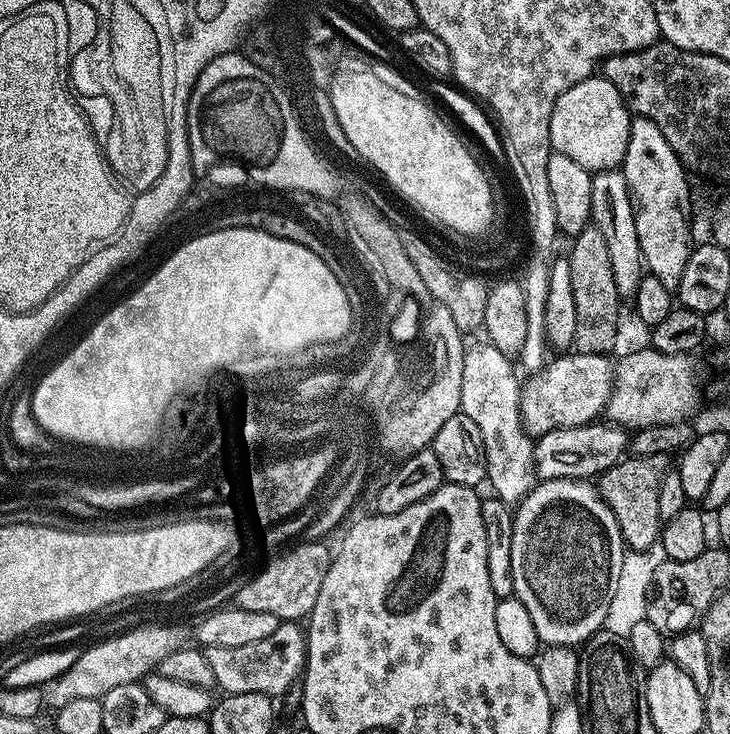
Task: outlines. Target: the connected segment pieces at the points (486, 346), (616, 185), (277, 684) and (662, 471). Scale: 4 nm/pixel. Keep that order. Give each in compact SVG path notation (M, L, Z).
M489 342L469 343L464 350L462 362L462 398L460 411L464 412L482 434L484 453L488 463L487 483L497 497L509 506L520 501L534 487L534 465L532 462L533 441L524 433L520 425L521 381L516 381L513 361L502 350L496 350Z
M609 170L595 173L590 186L592 206L591 223L602 232L609 246L610 269L614 272L614 284L621 301L631 301L638 290L638 282L646 274L644 255L638 246L638 226L636 225L636 205L623 171Z
M281 622L270 638L250 642L246 646L210 646L203 649L206 662L214 670L216 688L221 693L266 694L273 698L284 693L299 679L306 659L306 632L299 623Z
M632 456L609 468L599 477L600 495L610 506L614 518L620 527L625 545L636 552L644 552L651 544L660 539L662 521L658 510L658 490L662 490L662 482L670 471L668 456Z

